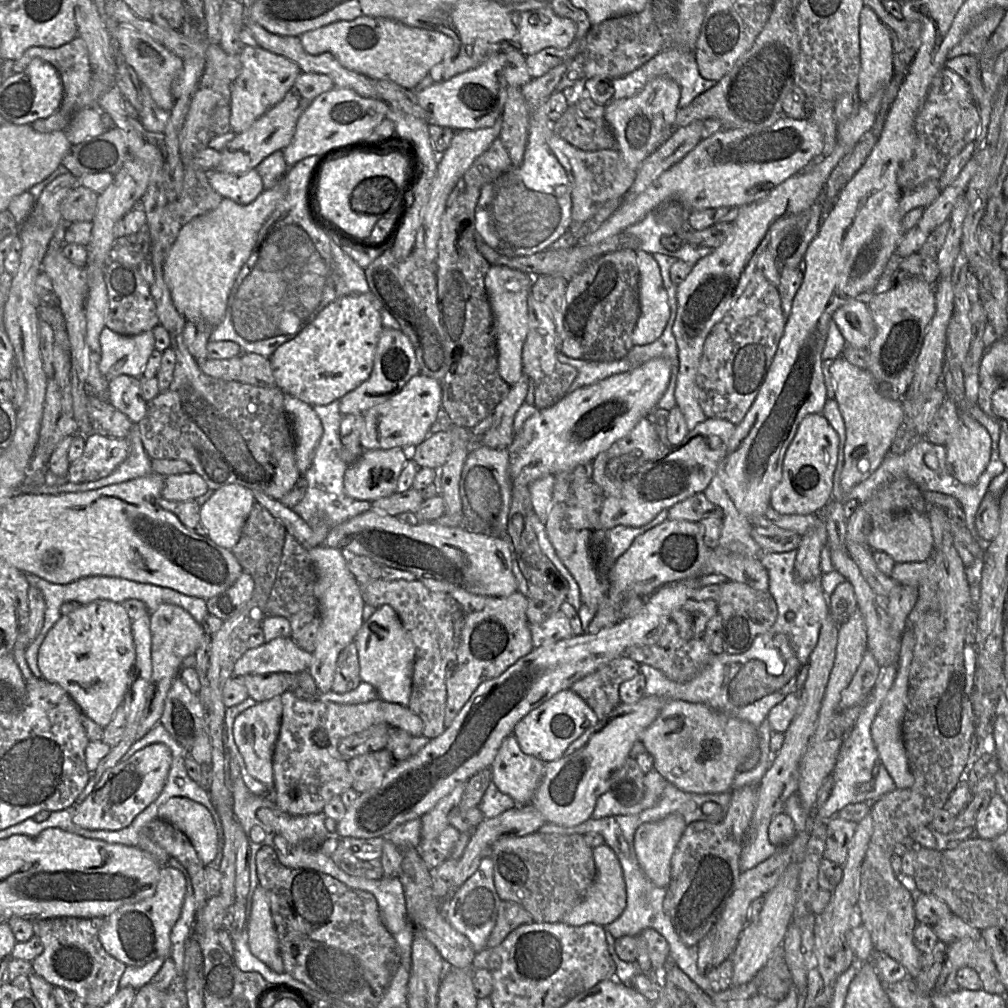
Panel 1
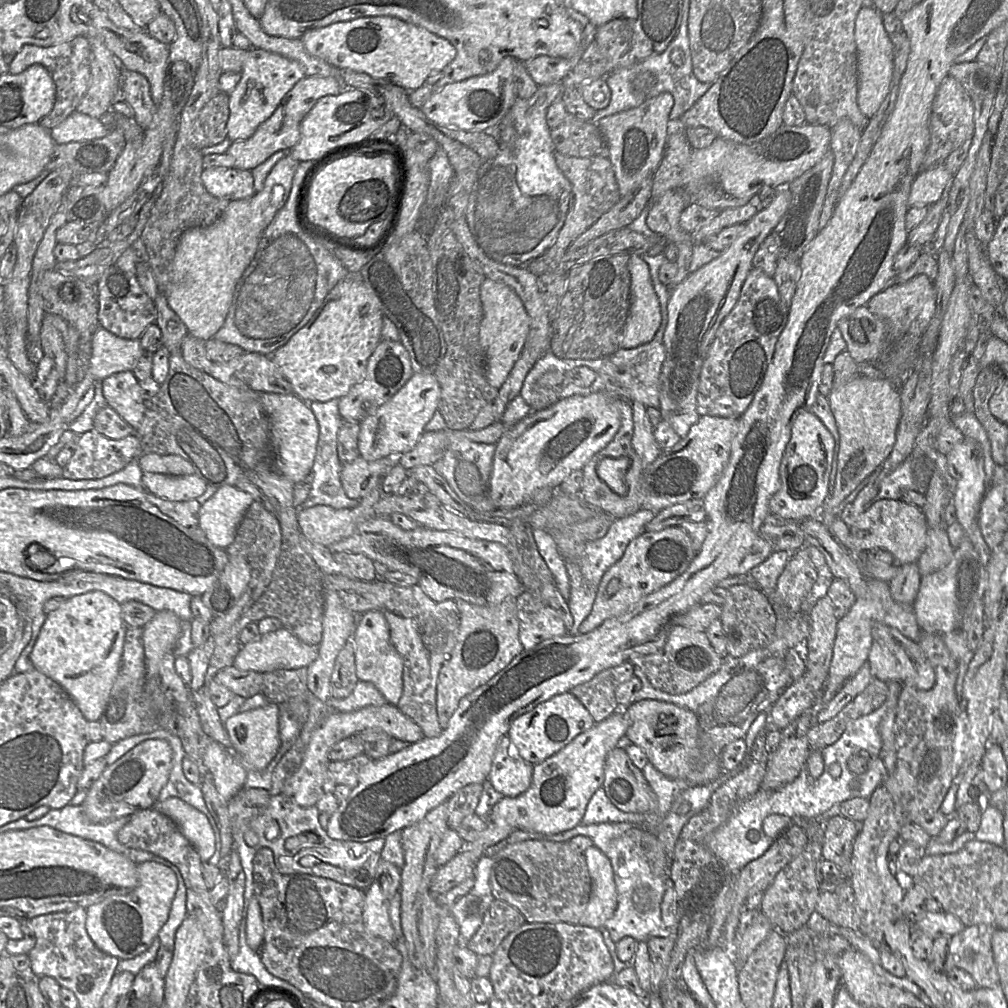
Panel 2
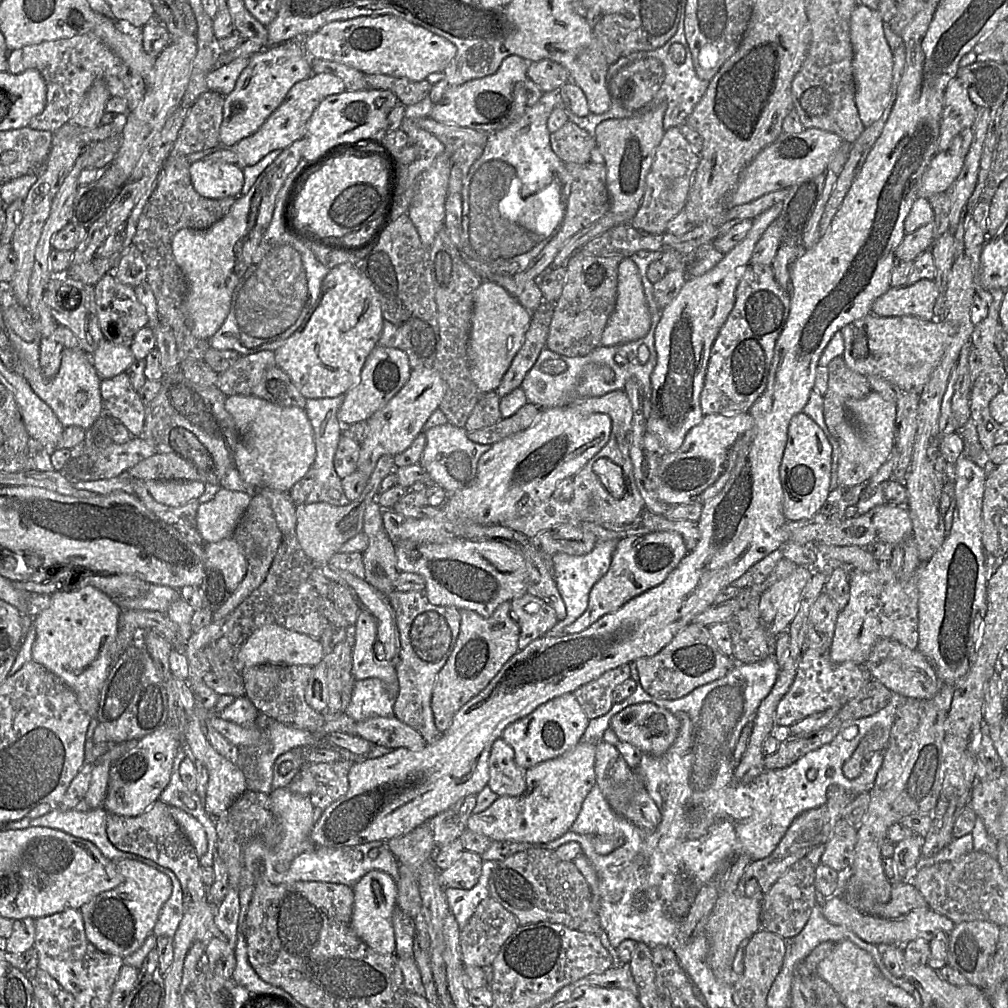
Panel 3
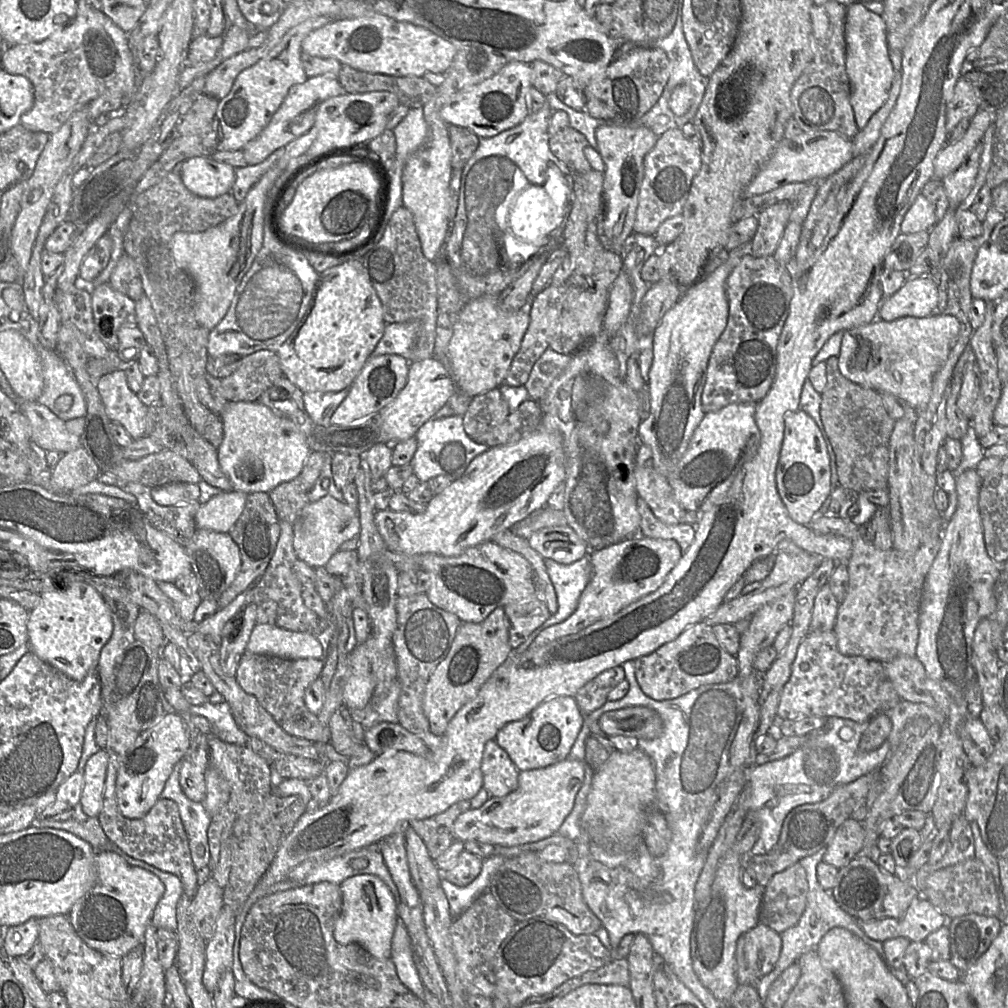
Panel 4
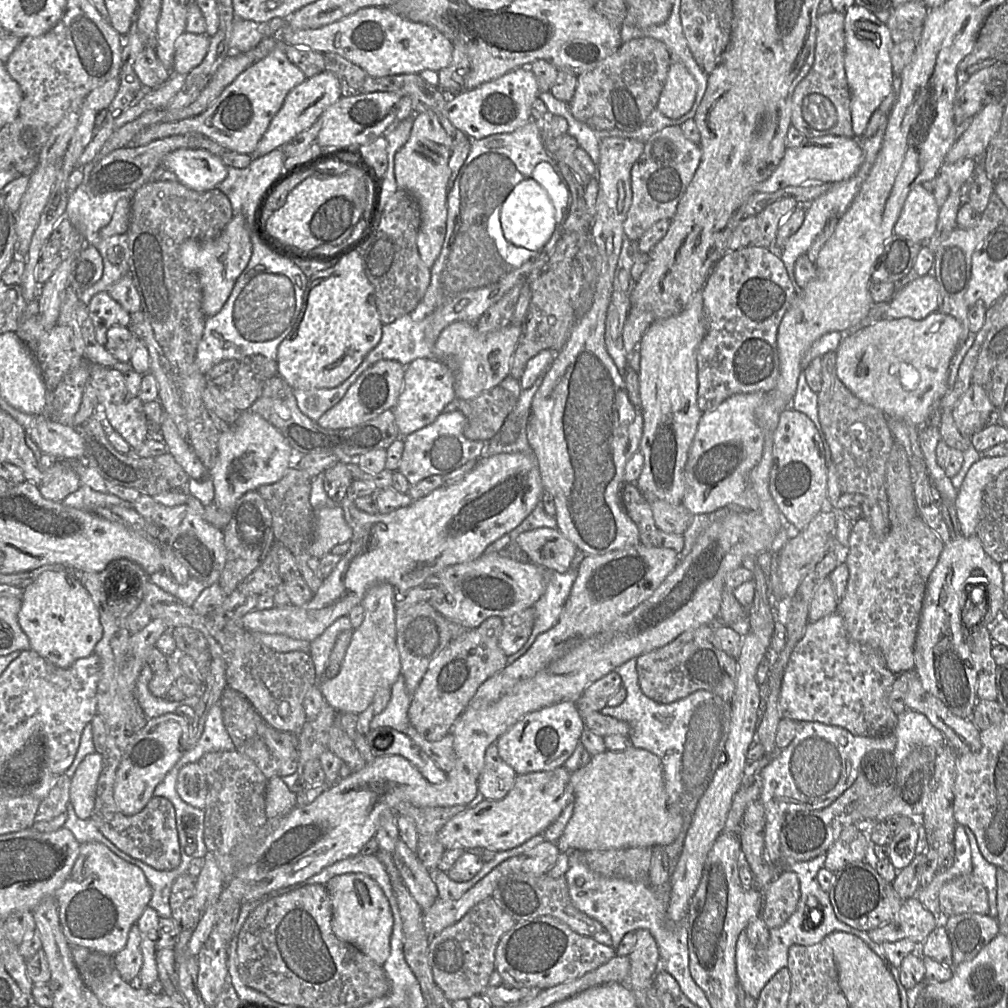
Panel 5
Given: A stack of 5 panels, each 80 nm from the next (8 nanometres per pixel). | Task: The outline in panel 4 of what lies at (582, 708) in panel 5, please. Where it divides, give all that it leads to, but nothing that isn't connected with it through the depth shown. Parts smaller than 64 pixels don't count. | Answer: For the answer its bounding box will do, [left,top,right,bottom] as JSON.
[597,706,664,740]

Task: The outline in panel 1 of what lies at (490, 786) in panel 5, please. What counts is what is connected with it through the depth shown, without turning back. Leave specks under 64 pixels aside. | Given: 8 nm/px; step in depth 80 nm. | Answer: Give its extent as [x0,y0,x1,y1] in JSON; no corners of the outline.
[490,735,545,805]

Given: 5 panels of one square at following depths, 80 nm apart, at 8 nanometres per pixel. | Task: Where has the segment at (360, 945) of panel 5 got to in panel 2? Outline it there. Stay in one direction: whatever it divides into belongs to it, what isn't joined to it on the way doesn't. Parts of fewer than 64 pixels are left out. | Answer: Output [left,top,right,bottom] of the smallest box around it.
[363,860,401,943]

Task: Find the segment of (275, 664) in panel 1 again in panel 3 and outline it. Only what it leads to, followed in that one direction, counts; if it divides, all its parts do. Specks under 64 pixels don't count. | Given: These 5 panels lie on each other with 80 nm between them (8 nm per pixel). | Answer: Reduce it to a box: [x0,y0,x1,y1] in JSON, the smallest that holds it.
[236,624,324,669]

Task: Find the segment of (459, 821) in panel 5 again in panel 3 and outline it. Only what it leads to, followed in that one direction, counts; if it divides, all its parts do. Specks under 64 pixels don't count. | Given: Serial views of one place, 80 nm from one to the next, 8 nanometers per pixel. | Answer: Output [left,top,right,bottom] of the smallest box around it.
[467,742,597,843]

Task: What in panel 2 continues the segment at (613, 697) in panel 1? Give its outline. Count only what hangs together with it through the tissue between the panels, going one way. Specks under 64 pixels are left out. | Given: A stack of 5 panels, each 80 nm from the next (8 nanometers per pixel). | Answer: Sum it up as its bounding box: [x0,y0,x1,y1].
[569,661,634,723]

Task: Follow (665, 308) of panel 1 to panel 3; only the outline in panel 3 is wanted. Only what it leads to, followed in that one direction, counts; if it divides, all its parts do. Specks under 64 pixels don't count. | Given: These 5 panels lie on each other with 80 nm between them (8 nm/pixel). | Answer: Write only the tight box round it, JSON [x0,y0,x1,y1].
[601,257,651,346]

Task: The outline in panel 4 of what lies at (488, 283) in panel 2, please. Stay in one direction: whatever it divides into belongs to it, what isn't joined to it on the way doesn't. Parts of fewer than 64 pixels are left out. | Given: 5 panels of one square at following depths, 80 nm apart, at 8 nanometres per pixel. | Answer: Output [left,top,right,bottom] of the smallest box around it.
[443,296,529,398]

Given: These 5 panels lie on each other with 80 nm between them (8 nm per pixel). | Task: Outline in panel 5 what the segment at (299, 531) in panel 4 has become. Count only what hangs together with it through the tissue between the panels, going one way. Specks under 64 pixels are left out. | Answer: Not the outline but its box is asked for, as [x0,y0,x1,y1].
[309,504,353,559]

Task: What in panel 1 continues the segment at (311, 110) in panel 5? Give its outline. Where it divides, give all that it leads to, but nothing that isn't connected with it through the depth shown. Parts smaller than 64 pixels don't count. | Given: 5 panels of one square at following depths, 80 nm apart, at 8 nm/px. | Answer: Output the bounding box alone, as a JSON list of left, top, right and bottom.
[217,72,335,174]

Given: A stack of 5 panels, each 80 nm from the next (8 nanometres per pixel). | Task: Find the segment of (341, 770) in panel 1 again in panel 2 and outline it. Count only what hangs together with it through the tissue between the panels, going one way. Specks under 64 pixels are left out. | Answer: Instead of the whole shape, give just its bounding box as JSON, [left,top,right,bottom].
[282,705,424,807]

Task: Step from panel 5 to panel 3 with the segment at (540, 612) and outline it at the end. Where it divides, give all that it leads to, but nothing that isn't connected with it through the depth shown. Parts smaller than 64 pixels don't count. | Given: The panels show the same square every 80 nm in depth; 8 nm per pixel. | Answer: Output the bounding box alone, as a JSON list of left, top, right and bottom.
[547,540,619,636]

